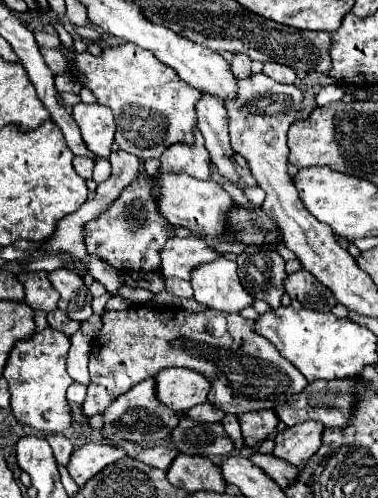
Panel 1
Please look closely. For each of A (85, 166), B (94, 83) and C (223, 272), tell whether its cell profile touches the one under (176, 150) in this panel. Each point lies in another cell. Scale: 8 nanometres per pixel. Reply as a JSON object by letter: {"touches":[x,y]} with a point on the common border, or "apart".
{"A":"apart","B":{"touches":[180,142]},"C":"apart"}

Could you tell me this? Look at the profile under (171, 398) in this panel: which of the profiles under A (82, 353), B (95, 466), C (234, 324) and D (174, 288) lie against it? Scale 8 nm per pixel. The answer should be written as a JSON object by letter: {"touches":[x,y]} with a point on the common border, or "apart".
{"A":"apart","B":"apart","C":{"touches":[191,369]},"D":"apart"}

